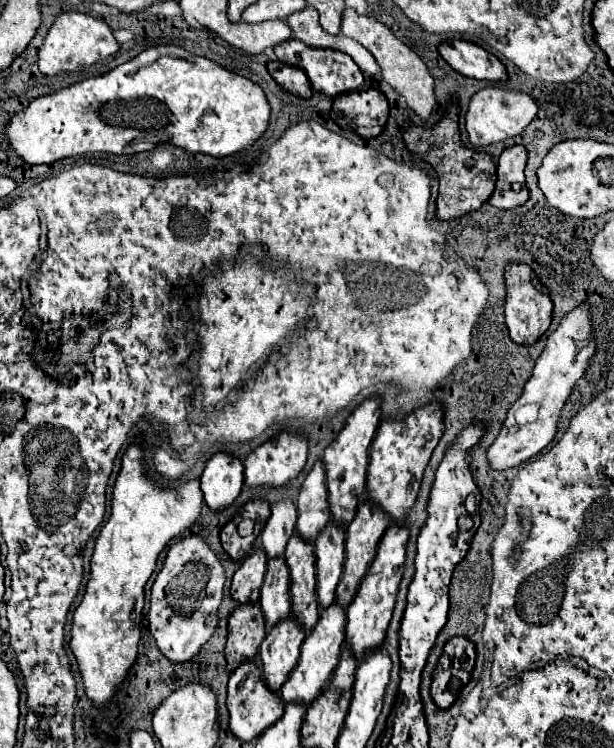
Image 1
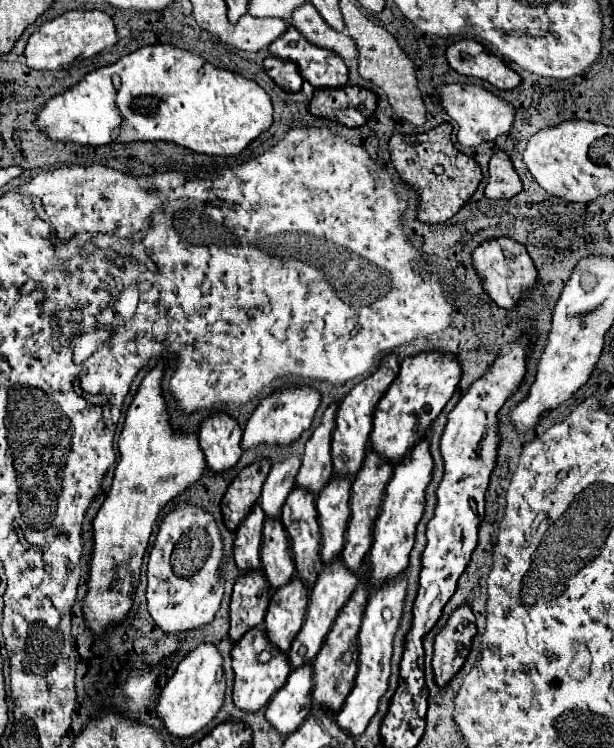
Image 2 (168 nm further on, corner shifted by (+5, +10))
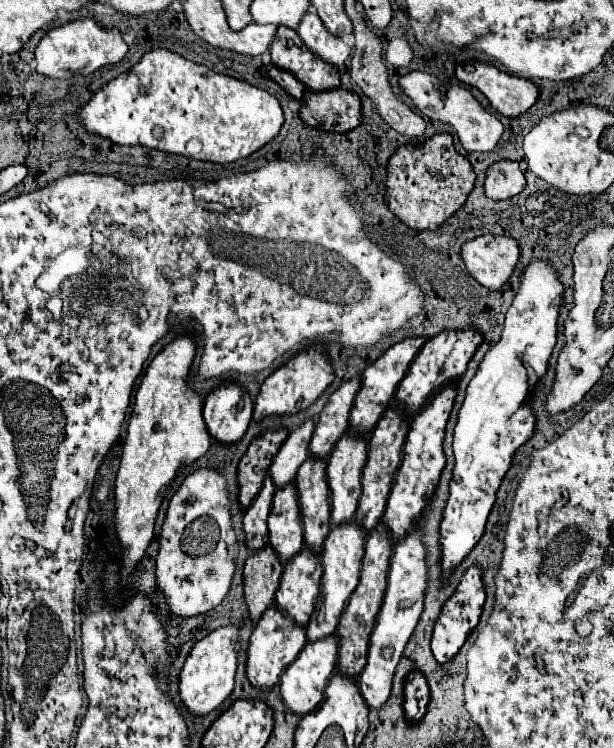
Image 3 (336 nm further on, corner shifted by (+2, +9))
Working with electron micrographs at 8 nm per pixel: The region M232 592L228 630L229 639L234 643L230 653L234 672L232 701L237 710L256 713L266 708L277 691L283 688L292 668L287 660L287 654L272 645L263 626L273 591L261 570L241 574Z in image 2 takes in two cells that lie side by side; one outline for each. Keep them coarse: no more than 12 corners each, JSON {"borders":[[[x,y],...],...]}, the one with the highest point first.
{"borders":[[[258,569],[232,592],[228,636],[264,624],[273,591]],[[264,626],[231,651],[237,710],[266,708],[292,671]]]}

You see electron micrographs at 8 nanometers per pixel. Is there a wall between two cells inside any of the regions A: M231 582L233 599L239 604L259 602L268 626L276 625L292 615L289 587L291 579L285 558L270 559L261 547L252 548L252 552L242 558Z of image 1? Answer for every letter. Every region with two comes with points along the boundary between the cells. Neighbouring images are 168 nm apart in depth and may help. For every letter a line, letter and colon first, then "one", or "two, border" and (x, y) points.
A: two, border (268, 558), (260, 587), (259, 601)

